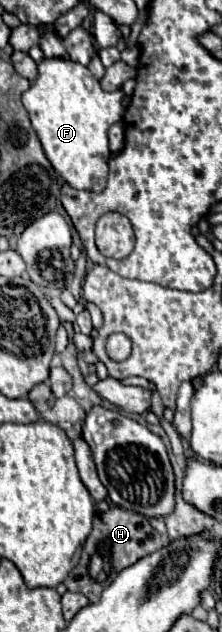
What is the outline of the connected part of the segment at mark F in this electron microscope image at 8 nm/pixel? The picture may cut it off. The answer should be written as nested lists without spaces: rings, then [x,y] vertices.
[[[44,59],[38,63],[38,79],[22,95],[32,127],[44,153],[60,177],[74,189],[102,193],[108,175],[108,129],[122,121],[124,91],[104,91],[88,67],[66,59]]]

